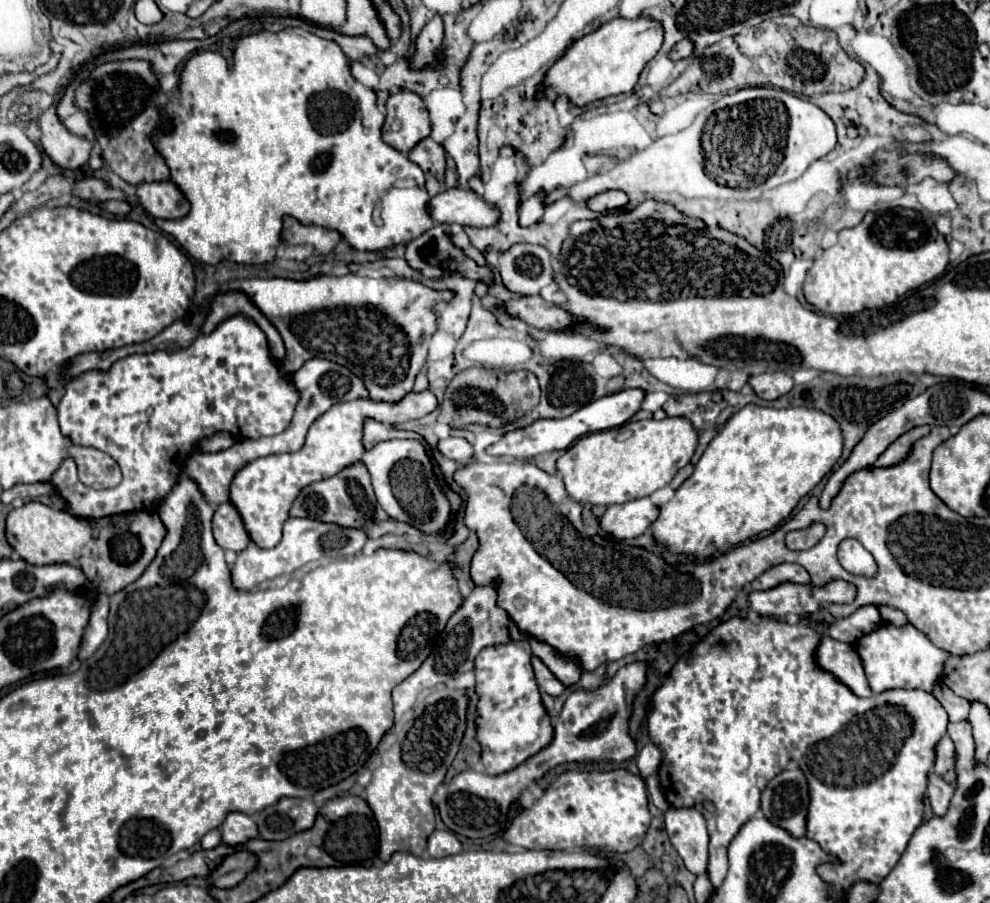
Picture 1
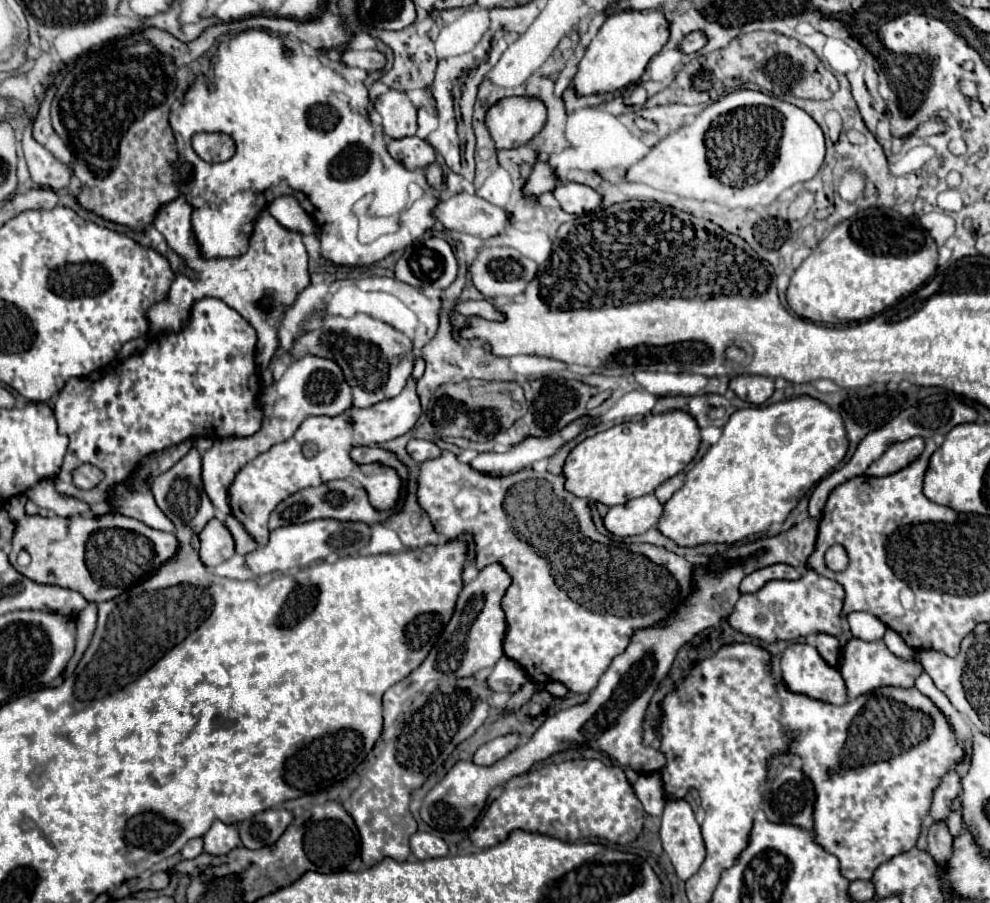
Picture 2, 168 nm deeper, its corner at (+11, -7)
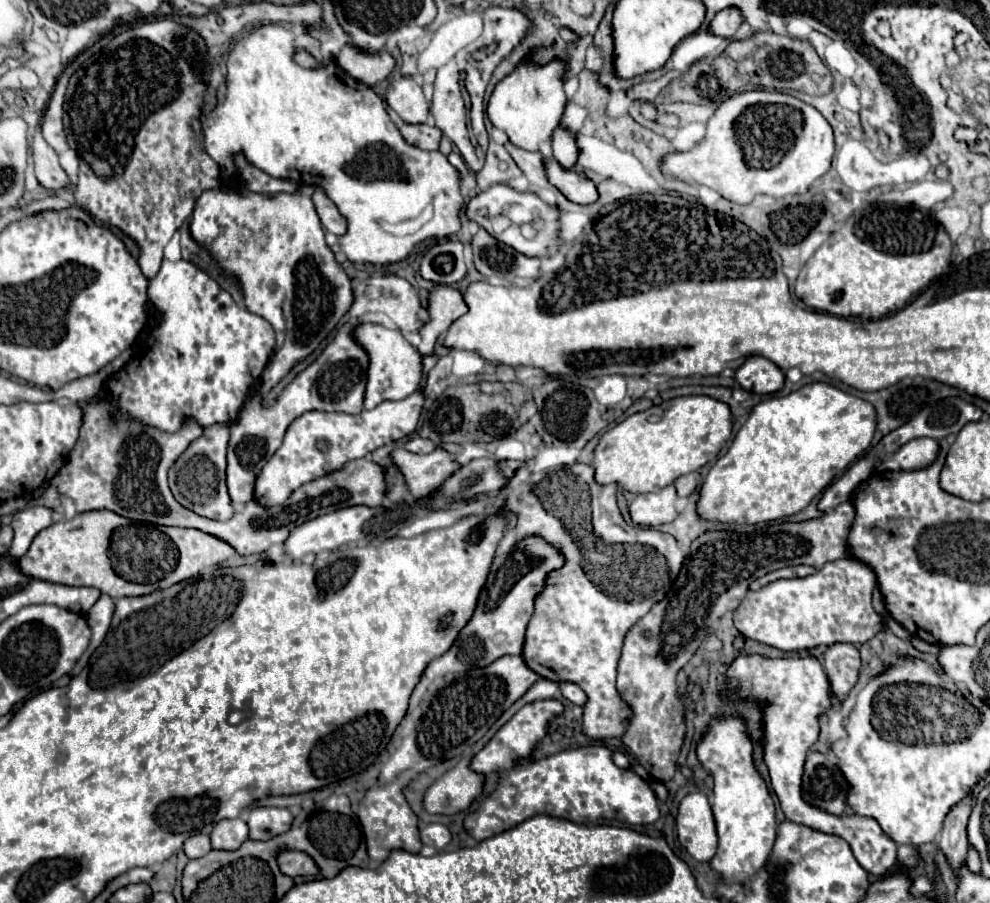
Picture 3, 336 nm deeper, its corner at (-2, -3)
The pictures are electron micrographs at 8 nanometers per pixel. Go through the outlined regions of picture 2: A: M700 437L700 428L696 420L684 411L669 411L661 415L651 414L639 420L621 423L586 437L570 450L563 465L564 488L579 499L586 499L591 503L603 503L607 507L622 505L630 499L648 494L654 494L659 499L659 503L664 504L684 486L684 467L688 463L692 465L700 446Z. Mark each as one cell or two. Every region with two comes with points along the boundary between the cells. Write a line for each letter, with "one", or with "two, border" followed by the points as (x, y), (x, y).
A: two, border (683, 472), (680, 471), (670, 476), (654, 490), (654, 493)

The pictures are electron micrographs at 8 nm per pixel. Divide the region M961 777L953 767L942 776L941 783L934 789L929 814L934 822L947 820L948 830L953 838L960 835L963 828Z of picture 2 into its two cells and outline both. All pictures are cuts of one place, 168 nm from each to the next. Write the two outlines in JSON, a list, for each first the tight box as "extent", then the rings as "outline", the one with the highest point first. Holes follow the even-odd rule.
[{"extent":[929,767,961,822],"outline":[[[953,767],[942,776],[941,783],[934,789],[929,814],[934,822],[947,820],[949,805],[961,792],[961,777]]]},{"extent":[947,796,963,838],"outline":[[[956,796],[953,799],[951,805],[949,805],[949,814],[947,818],[948,830],[953,838],[957,838],[960,835],[963,828],[963,817],[962,817],[962,801],[961,796]]]}]

